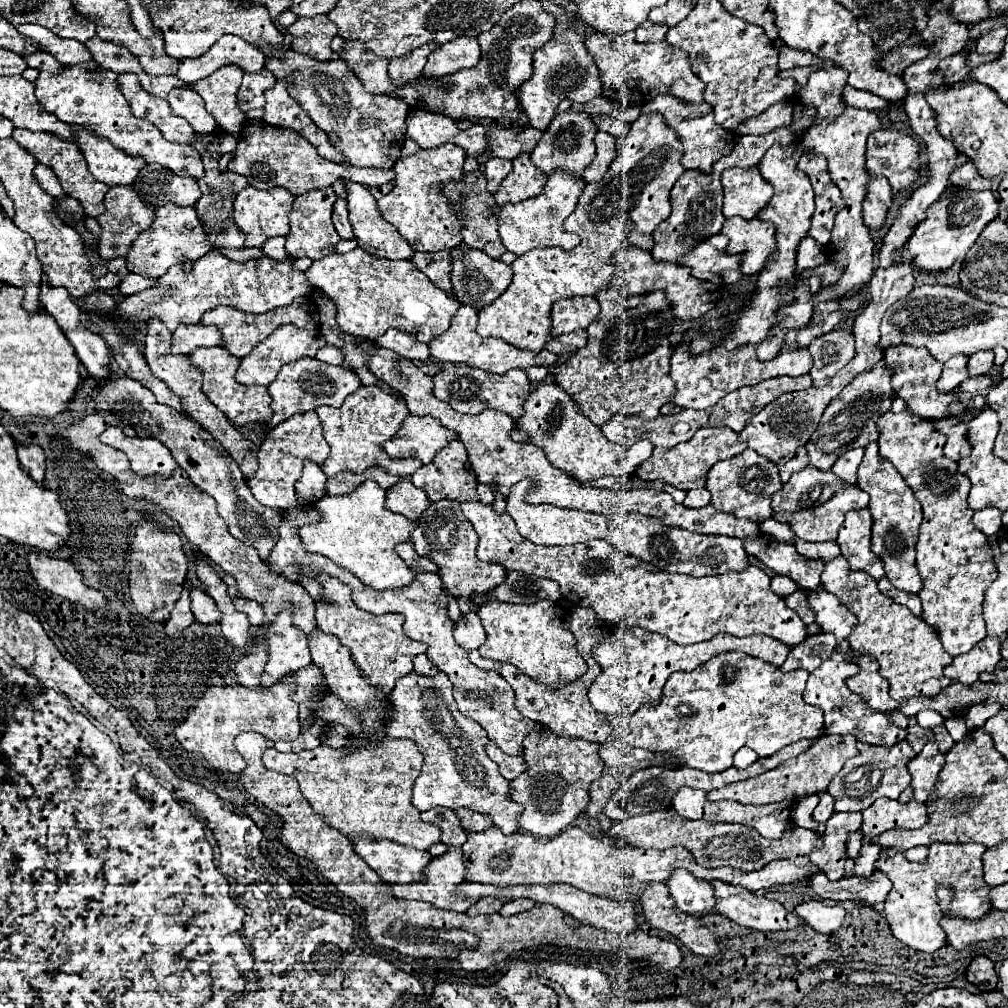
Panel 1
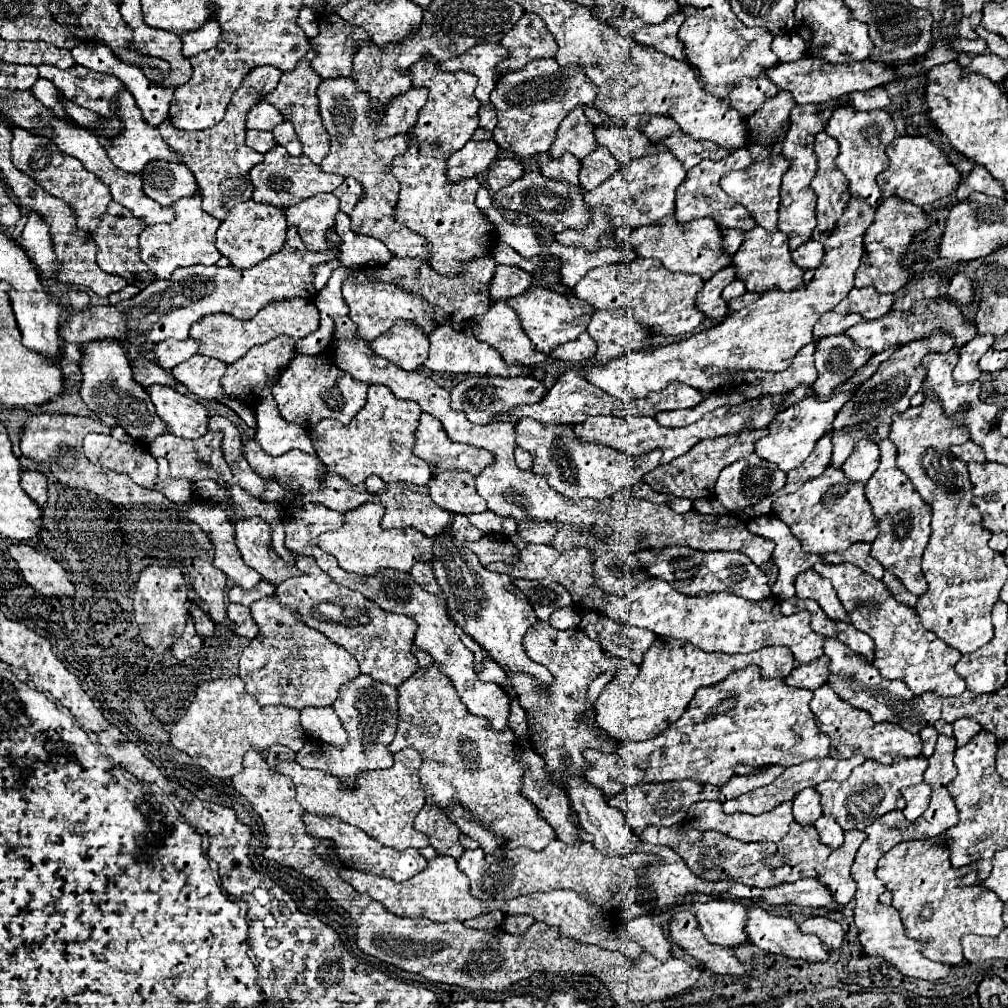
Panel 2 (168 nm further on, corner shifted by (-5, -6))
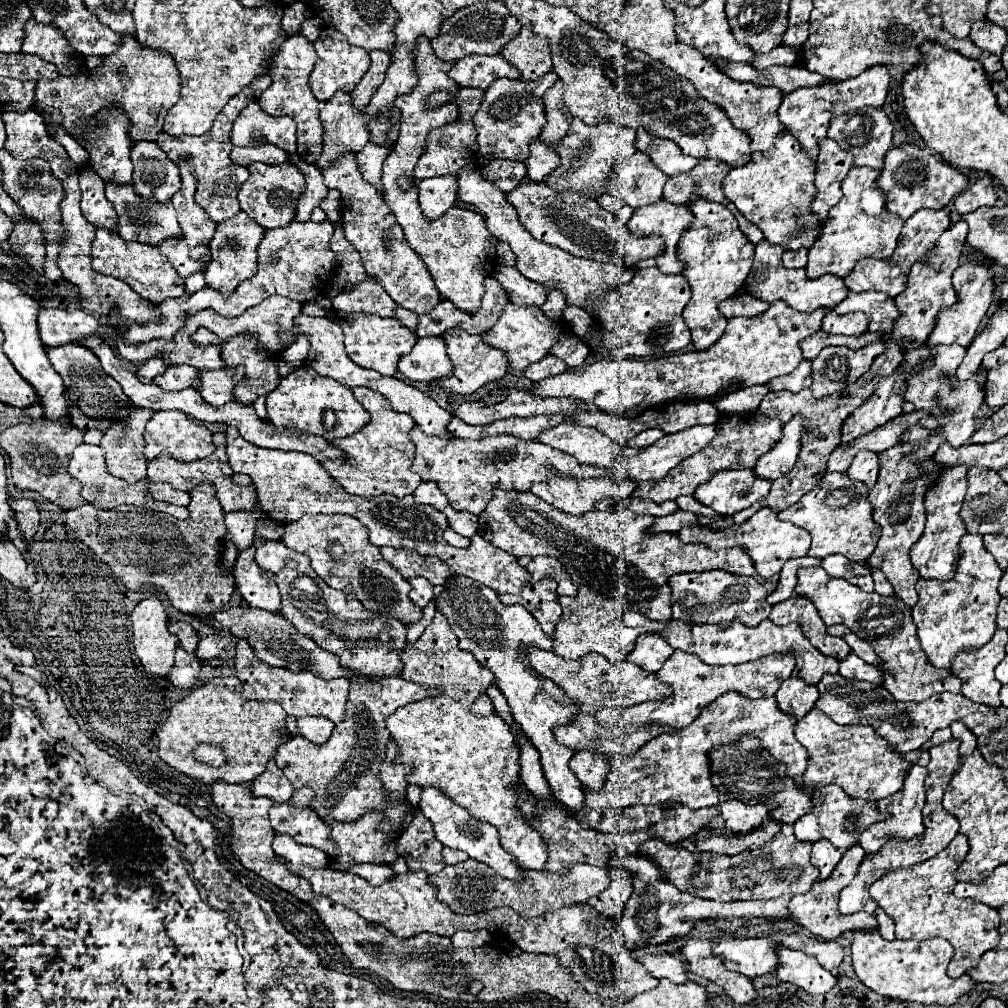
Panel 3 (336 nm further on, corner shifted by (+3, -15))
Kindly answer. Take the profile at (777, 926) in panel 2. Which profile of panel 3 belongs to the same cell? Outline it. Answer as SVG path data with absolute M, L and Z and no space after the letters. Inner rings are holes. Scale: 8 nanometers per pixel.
M779 946L777 954L781 962L777 970L777 978L781 982L791 982L797 988L805 990L807 994L815 994L815 996L827 994L837 984L837 978L821 964L817 964L813 956L801 950L789 950L785 946Z

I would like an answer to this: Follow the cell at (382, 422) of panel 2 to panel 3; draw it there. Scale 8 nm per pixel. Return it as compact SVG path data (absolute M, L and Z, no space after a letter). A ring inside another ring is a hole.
M355 388L353 396L371 414L371 422L357 434L328 441L331 446L343 450L347 458L327 460L323 462L325 468L331 472L331 476L337 482L341 482L341 486L349 494L357 494L357 496L393 494L399 498L405 494L413 494L421 482L421 478L415 472L411 472L415 446L409 440L409 430L413 428L413 420L407 414L395 412L389 400L371 388Z

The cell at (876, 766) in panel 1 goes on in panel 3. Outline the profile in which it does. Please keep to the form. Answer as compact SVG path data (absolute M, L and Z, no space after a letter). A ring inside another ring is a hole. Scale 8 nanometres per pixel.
M831 784L831 786L823 786L817 788L811 796L813 800L813 808L809 814L801 816L795 822L795 836L801 842L817 842L817 840L829 840L835 848L839 850L847 850L855 844L857 836L871 824L885 820L885 814L881 814L875 806L875 802L869 800L859 800L859 798L849 798L845 796L845 792Z

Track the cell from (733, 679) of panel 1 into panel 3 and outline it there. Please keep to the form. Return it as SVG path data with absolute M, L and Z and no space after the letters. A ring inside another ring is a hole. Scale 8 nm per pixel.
M727 692L719 696L713 704L705 706L689 728L681 728L681 732L665 734L653 738L643 748L639 748L631 758L629 756L613 756L609 774L599 792L585 788L585 810L593 808L625 808L637 804L663 804L663 802L679 802L689 808L705 808L715 806L719 800L717 790L709 778L709 758L707 752L711 748L721 748L725 744L733 744L739 734L749 732L761 738L761 744L783 764L787 764L787 774L793 780L801 780L801 774L807 768L809 756L805 748L797 742L793 728L795 718L781 712L775 704L775 698L759 698L749 700L737 692Z

